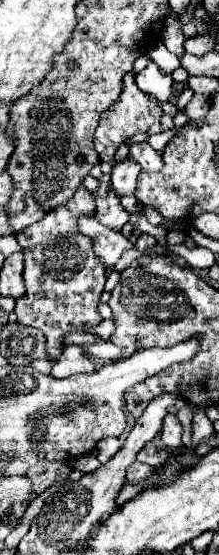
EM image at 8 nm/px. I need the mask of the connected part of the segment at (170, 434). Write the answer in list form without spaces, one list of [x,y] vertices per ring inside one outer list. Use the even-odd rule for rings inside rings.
[[[168,413],[164,417],[160,437],[162,437],[162,441],[168,447],[180,447],[182,445],[182,427],[180,427],[180,423],[178,423],[178,419],[176,419],[174,413]]]

